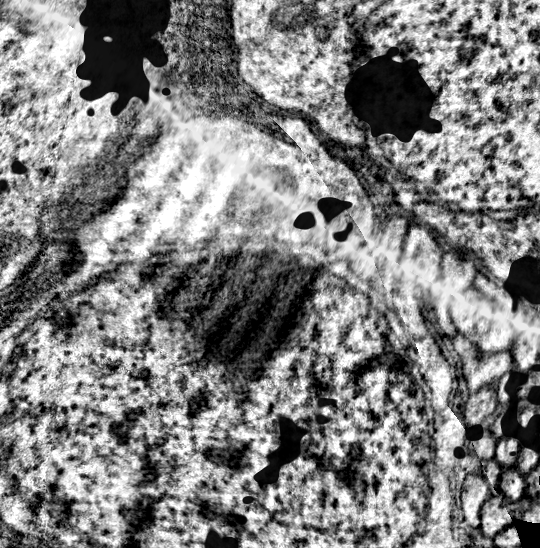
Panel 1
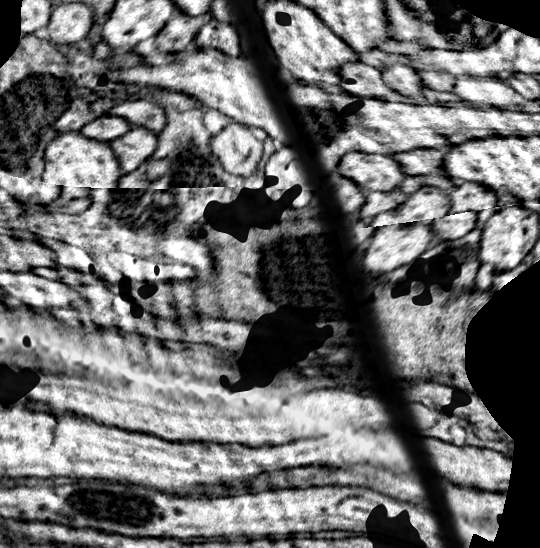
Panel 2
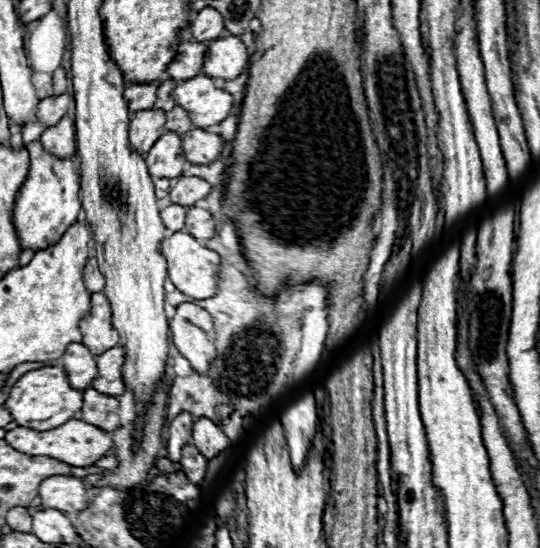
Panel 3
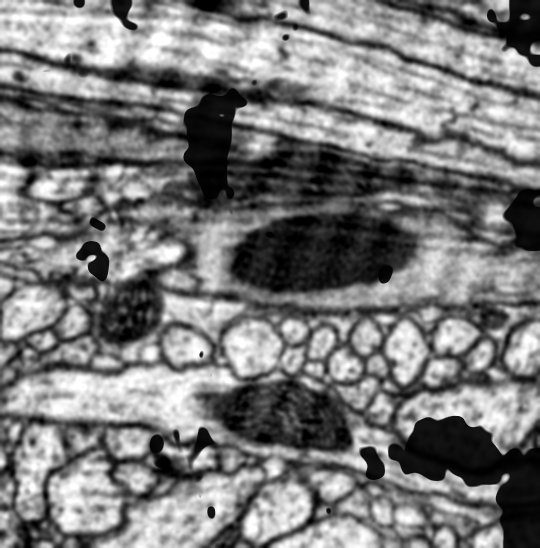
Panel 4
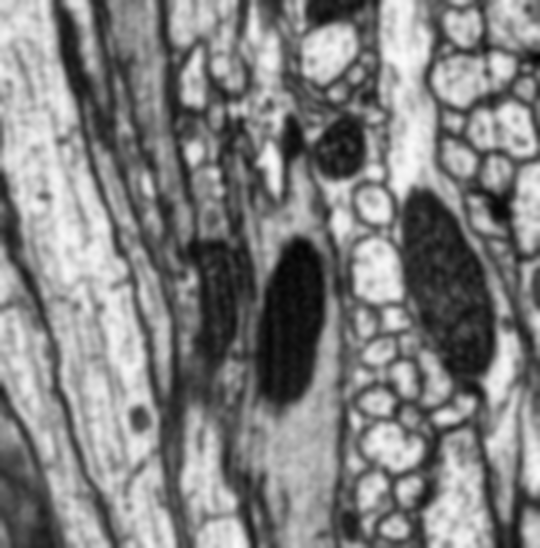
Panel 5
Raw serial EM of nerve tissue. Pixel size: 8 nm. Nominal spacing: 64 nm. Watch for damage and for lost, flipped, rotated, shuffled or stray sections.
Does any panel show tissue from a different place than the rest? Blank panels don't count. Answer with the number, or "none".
1

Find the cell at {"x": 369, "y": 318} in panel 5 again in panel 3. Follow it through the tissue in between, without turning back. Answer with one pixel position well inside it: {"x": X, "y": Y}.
{"x": 199, "y": 226}

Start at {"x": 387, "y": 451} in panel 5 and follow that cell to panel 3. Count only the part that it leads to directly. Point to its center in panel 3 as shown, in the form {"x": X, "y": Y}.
{"x": 209, "y": 106}

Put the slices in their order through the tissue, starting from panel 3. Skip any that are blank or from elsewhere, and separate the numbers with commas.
3, 2, 4, 5

